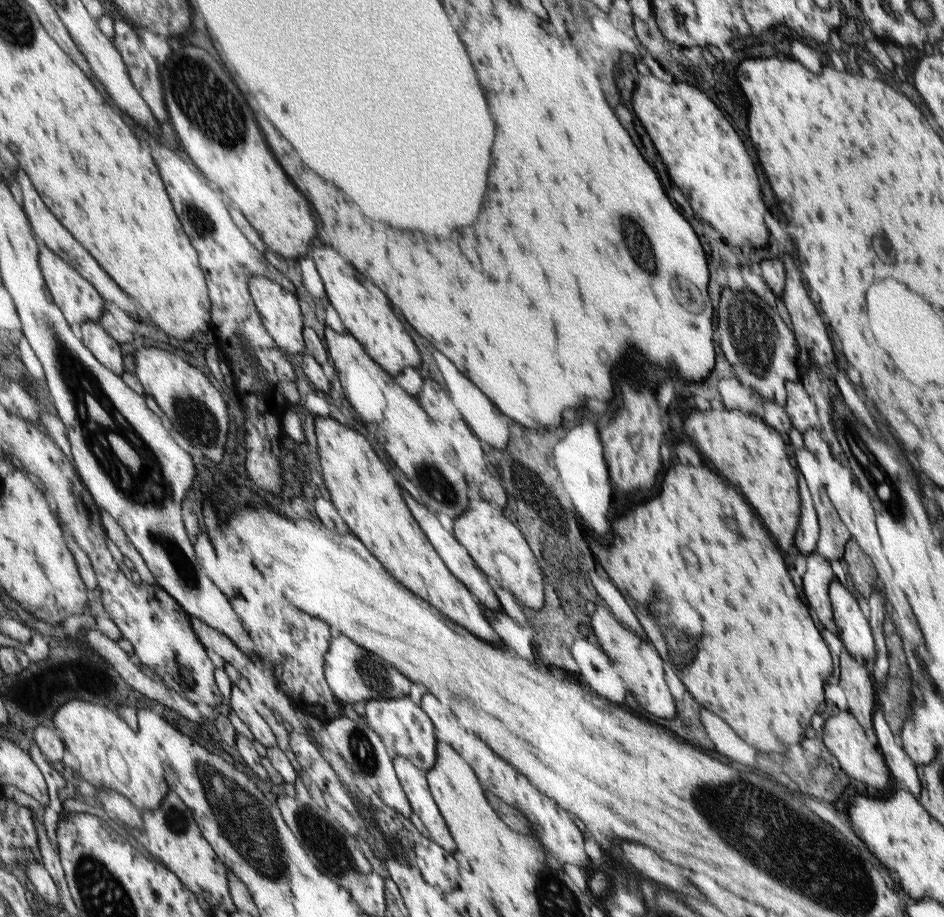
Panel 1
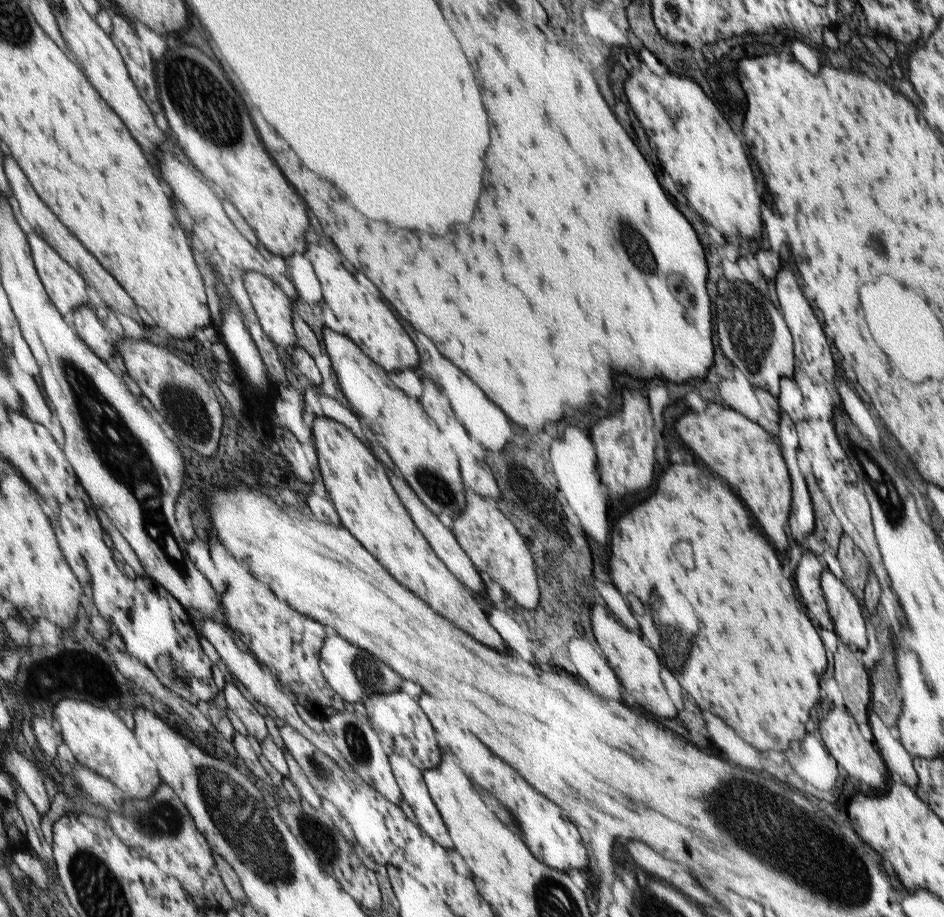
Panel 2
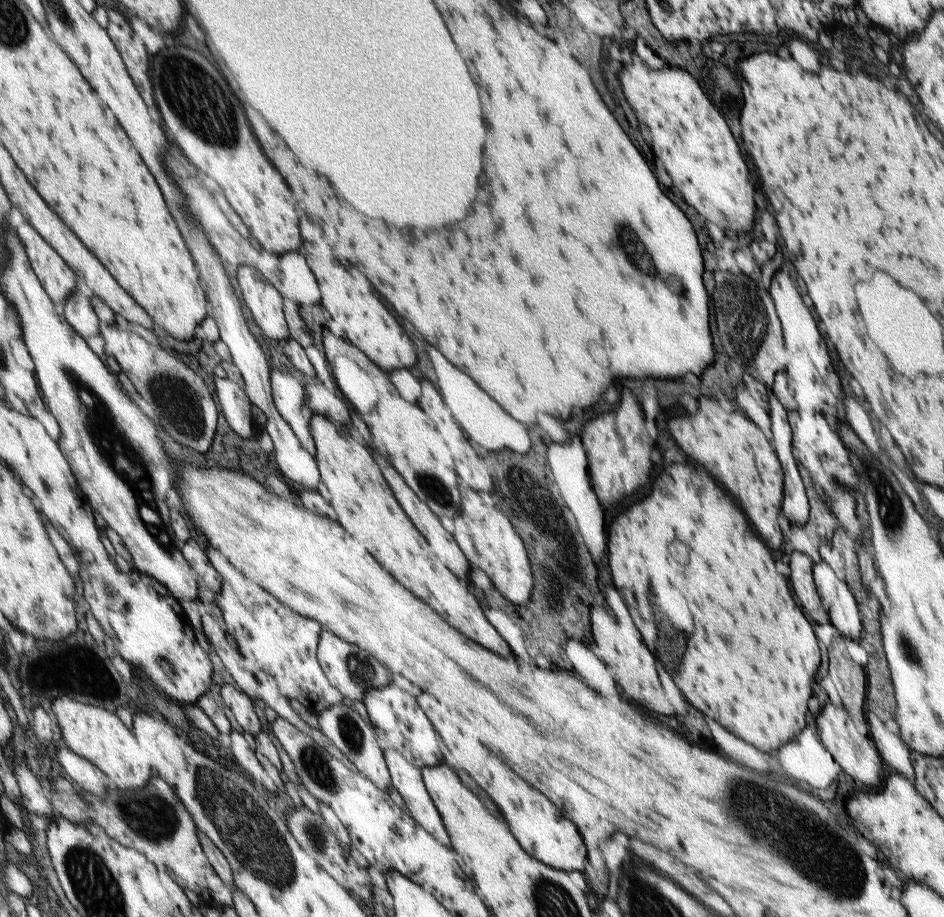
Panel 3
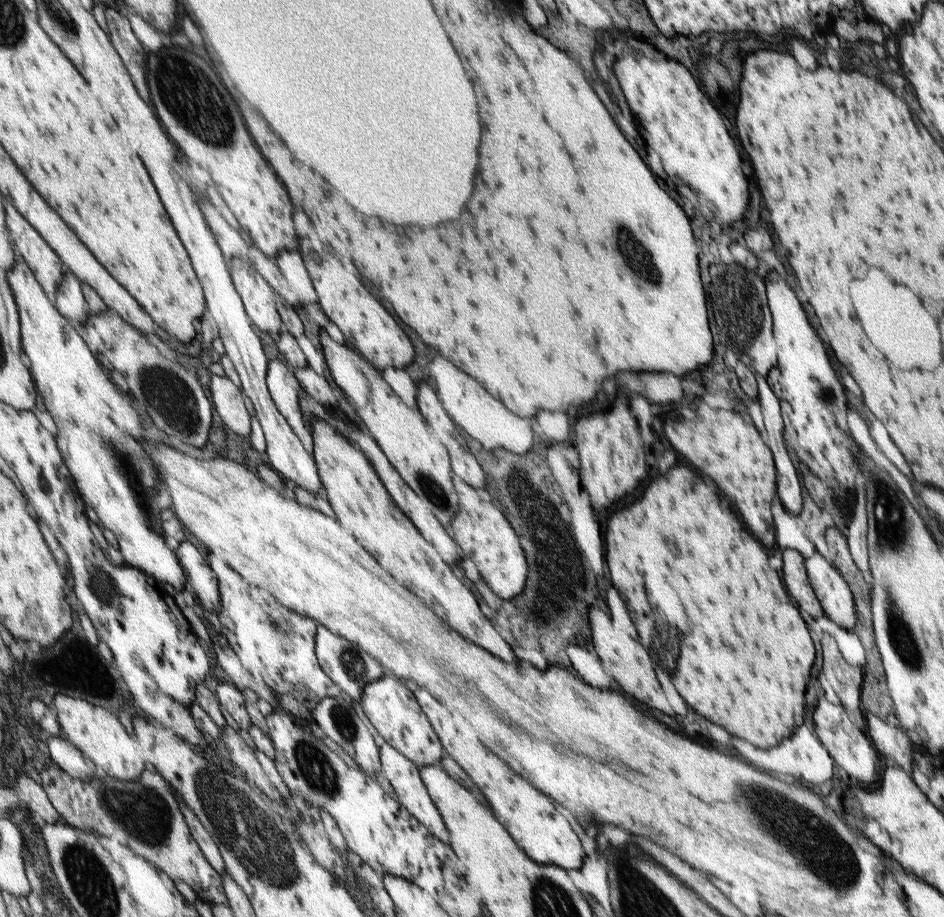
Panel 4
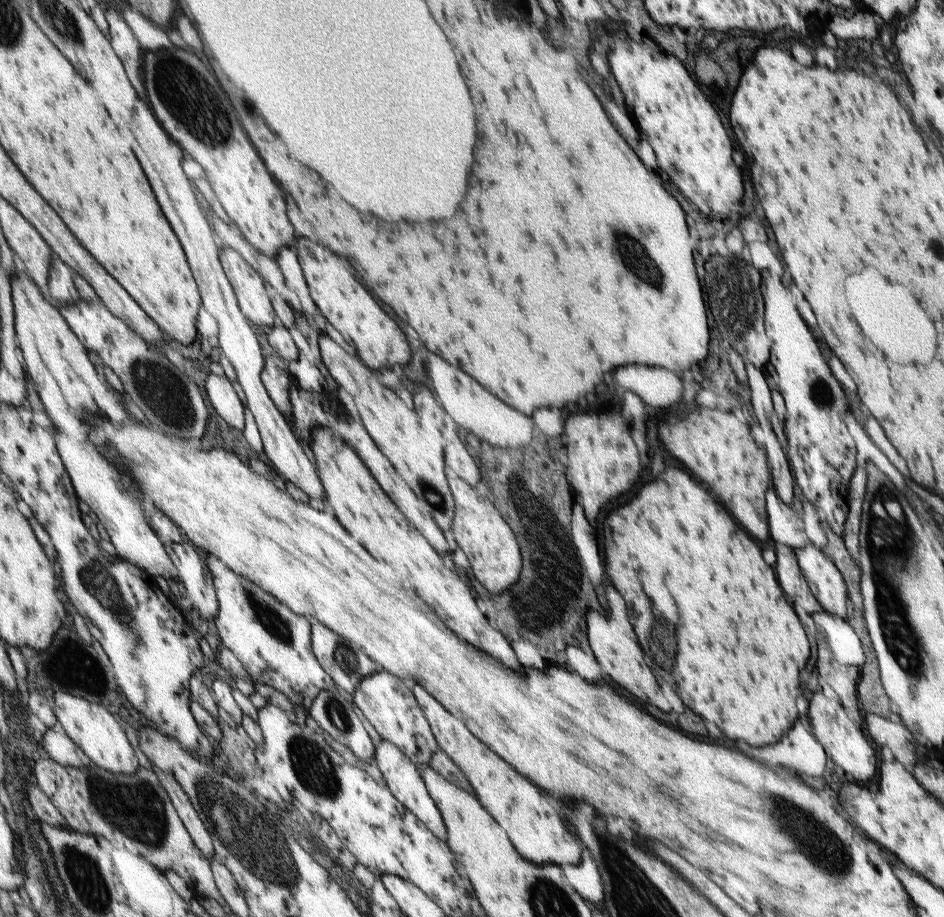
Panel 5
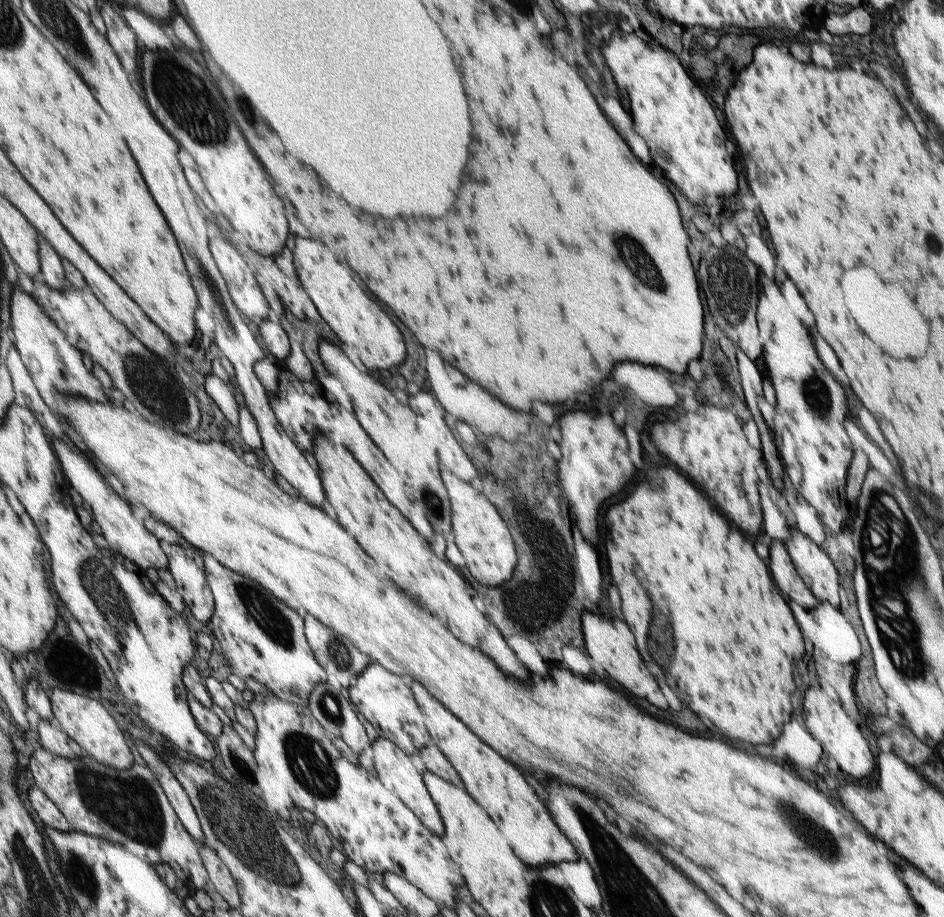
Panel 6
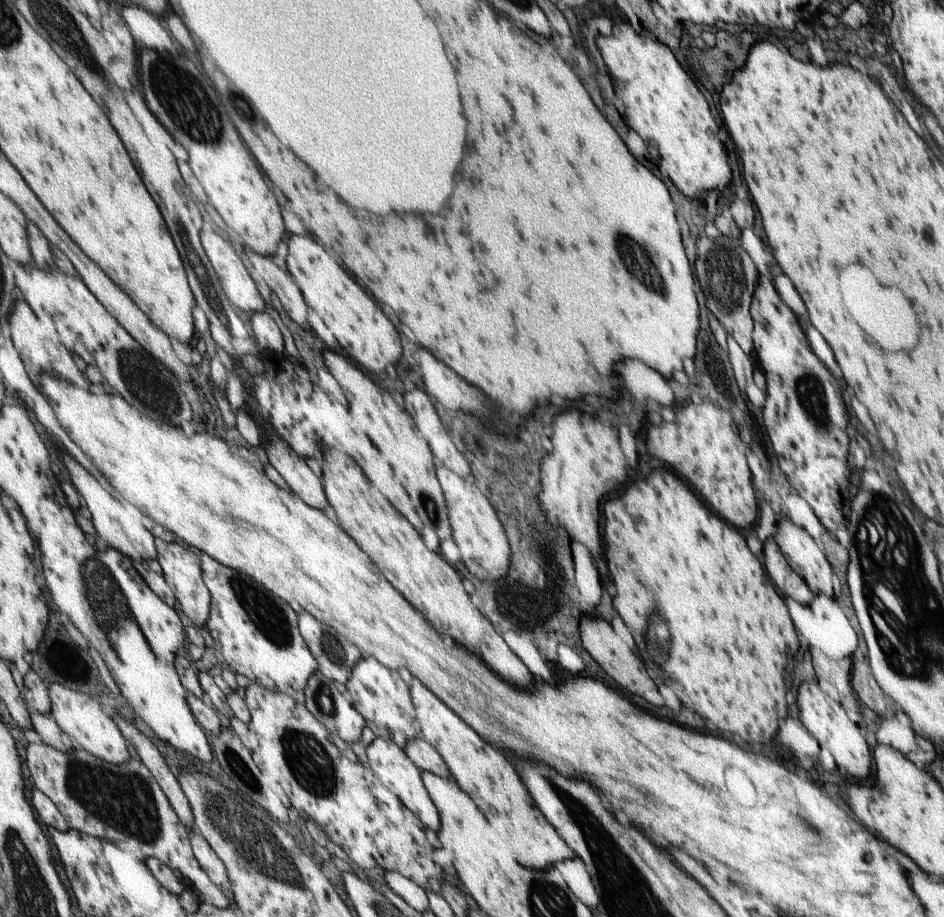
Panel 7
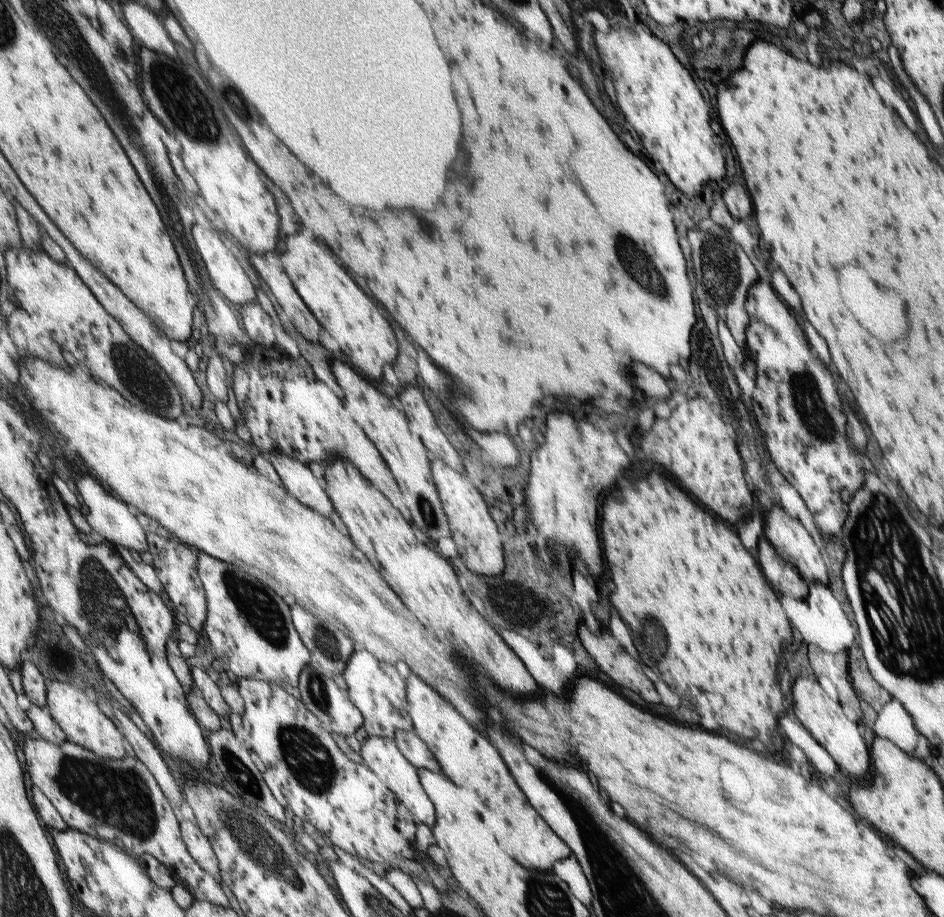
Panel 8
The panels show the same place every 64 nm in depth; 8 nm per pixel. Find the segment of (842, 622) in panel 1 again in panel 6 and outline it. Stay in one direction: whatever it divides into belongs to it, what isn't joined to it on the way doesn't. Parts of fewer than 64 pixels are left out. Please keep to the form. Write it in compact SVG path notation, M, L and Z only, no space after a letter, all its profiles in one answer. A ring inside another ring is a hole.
M798 530L791 532L791 538L785 540L783 546L818 602L827 602L835 610L839 609L839 580L833 562Z

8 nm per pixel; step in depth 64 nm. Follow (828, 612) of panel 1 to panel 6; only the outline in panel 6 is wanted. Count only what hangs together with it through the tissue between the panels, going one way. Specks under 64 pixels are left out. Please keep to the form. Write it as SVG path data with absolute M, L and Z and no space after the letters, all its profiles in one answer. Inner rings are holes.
M770 541L767 546L769 546L767 568L771 568L771 578L775 580L779 592L783 592L783 596L787 596L787 600L793 600L801 608L813 610L819 602L802 577L797 576L798 570L787 554L783 542Z

